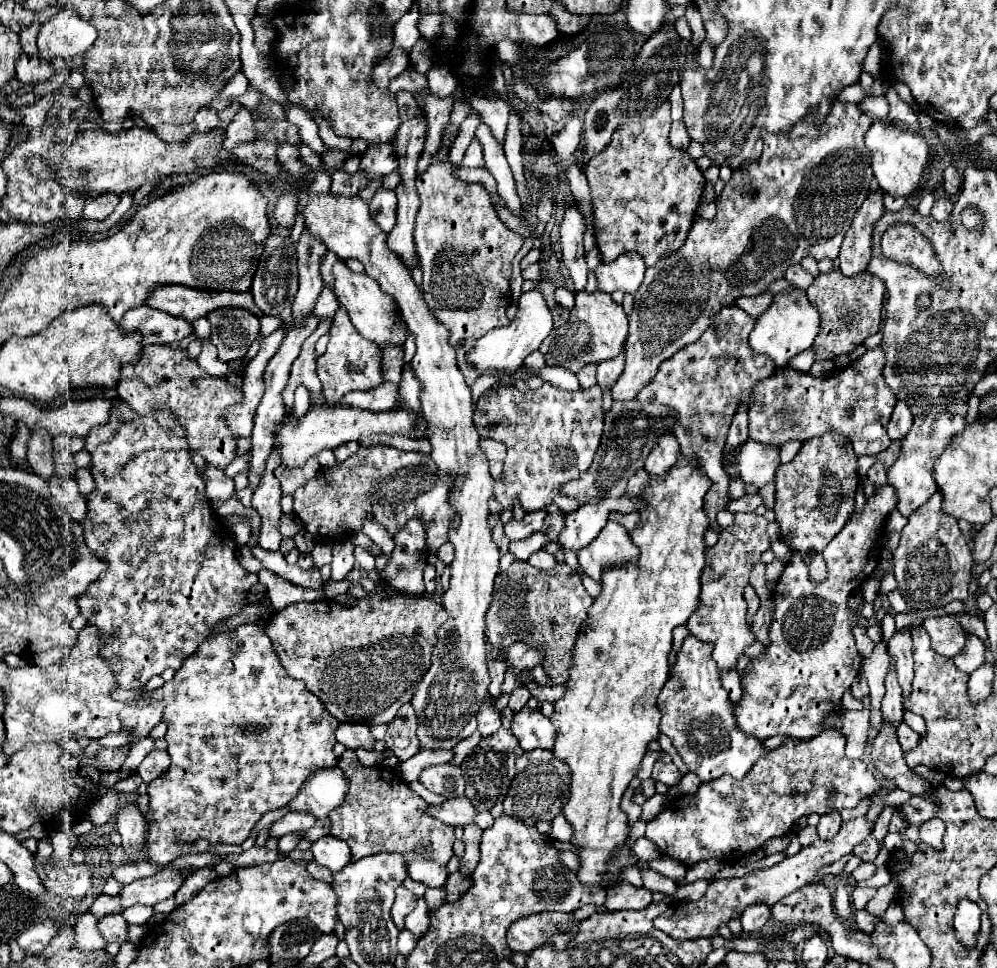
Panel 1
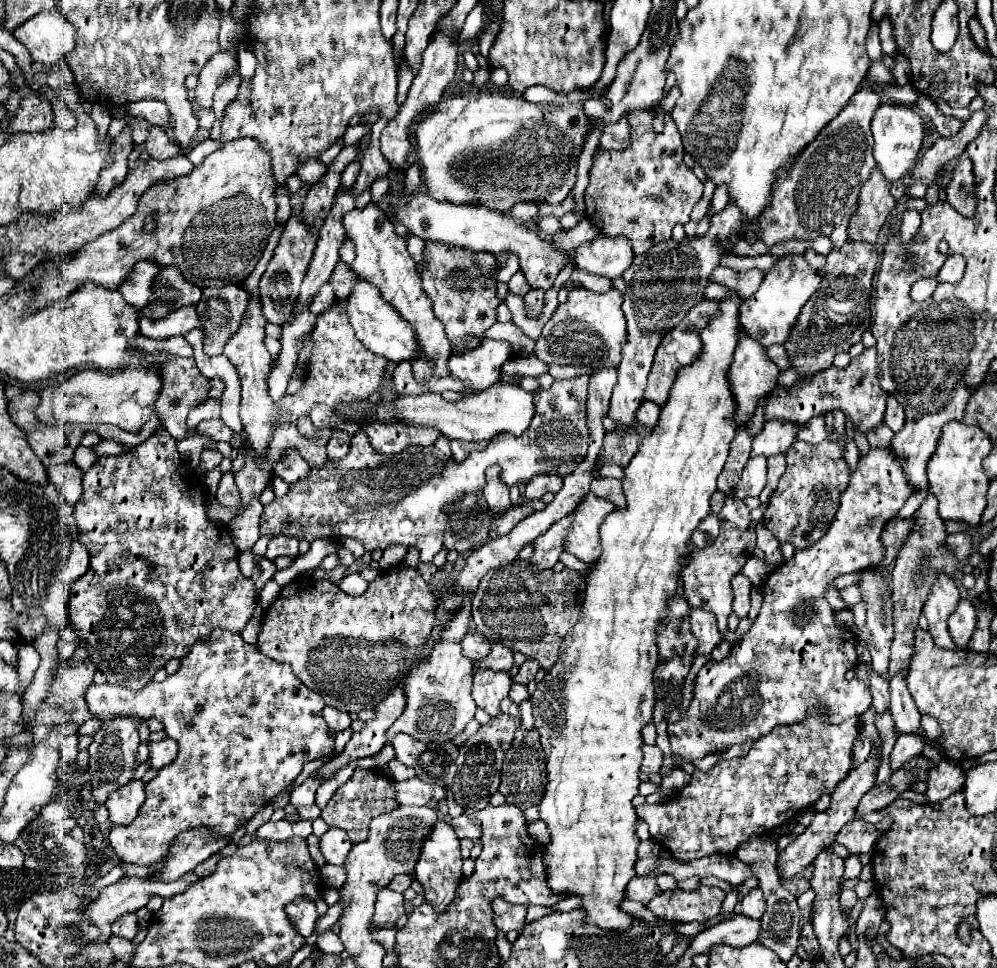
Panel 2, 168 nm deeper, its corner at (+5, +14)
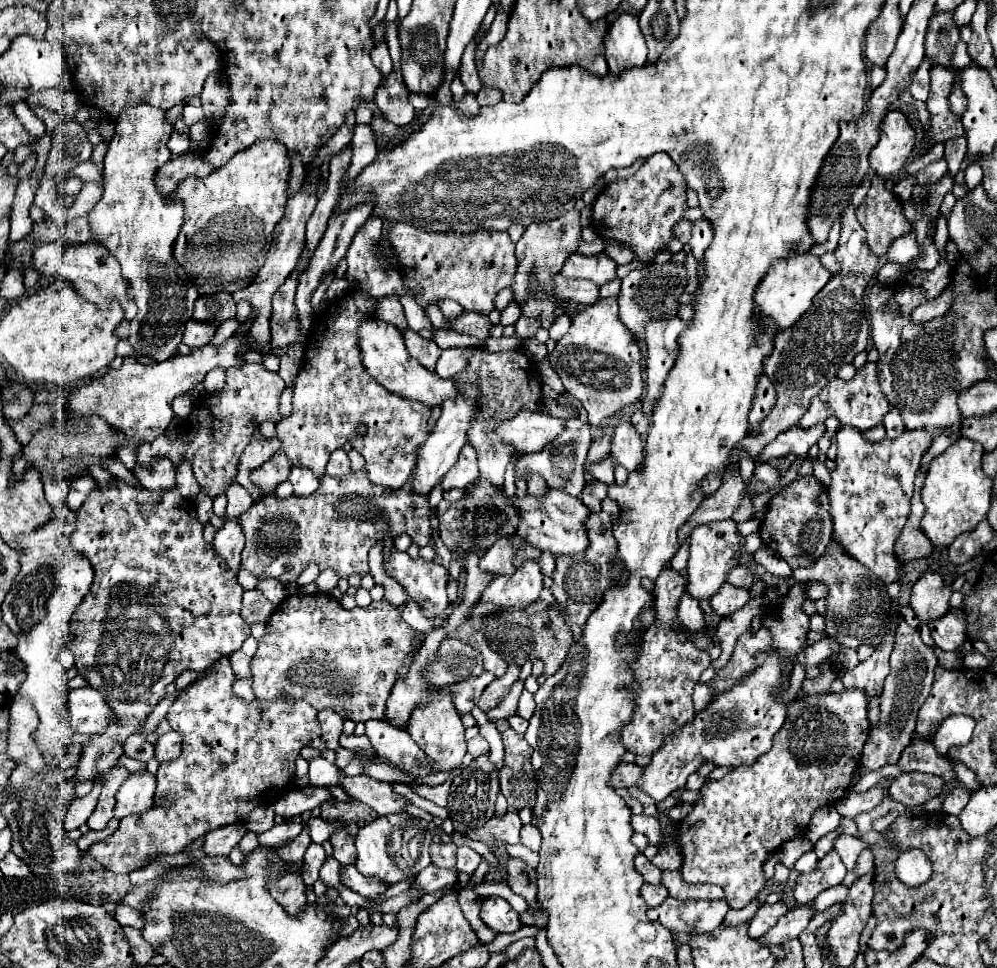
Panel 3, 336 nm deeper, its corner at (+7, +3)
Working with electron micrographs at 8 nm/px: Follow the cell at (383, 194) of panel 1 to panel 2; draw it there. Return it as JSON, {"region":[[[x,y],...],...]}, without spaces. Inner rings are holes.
{"region":[[[388,192],[378,204],[380,210],[386,212],[388,210],[386,204],[392,204],[394,212],[396,212],[394,218],[400,224],[404,224],[408,230],[412,230],[416,236],[420,236],[422,240],[436,240],[436,242],[444,242],[444,244],[452,244],[452,246],[464,246],[464,248],[472,248],[476,252],[488,250],[494,254],[508,252],[508,254],[518,256],[520,272],[524,274],[524,278],[532,290],[546,292],[548,288],[554,286],[554,280],[560,274],[560,270],[574,264],[572,256],[552,248],[552,242],[542,240],[534,230],[528,230],[522,222],[516,222],[508,214],[492,212],[488,208],[478,208],[478,206],[456,206],[450,202],[436,202],[426,194],[406,198],[402,194]]]}

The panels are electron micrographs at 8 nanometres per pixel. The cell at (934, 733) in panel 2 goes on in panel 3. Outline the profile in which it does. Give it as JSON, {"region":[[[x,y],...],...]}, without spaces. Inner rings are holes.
{"region":[[[948,757],[948,761],[954,765],[954,771],[958,773],[958,775],[956,775],[956,779],[958,779],[958,781],[962,781],[970,791],[976,791],[976,787],[980,785],[980,783],[978,783],[978,779],[976,779],[976,775],[974,775],[974,773],[972,773],[972,771],[962,763],[962,761],[952,759],[952,757]]]}

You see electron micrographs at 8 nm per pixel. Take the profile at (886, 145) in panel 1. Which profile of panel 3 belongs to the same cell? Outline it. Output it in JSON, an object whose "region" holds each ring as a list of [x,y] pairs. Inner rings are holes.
{"region":[[[888,111],[882,119],[880,141],[870,151],[870,167],[884,179],[898,177],[912,155],[916,133],[900,111]]]}

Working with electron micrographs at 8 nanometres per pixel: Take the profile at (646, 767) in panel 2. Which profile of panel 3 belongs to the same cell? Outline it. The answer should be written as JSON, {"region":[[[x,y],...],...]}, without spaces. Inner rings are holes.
{"region":[[[620,763],[618,771],[614,771],[614,779],[610,779],[610,781],[618,789],[622,789],[622,787],[630,789],[630,787],[638,785],[638,781],[642,779],[642,773],[644,773],[644,769],[636,763]]]}

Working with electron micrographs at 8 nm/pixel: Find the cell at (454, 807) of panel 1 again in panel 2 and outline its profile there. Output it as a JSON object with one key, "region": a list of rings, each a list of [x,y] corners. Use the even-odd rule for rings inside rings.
{"region":[[[418,776],[404,782],[394,782],[394,788],[398,804],[414,804],[414,806],[426,806],[430,800],[442,802],[446,792],[444,786],[422,782]]]}

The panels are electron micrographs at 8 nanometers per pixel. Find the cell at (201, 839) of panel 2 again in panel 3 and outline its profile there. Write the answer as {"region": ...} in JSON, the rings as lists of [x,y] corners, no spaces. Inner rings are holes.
{"region":[[[234,823],[230,827],[220,827],[220,829],[208,831],[204,835],[202,851],[208,857],[228,857],[244,833],[246,833],[246,827],[242,823]]]}

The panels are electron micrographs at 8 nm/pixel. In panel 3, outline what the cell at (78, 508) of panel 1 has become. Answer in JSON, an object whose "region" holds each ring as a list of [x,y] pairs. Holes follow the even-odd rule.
{"region":[[[80,475],[70,481],[70,493],[68,493],[68,505],[72,511],[78,511],[88,497],[88,493],[94,489],[94,479],[90,475]]]}

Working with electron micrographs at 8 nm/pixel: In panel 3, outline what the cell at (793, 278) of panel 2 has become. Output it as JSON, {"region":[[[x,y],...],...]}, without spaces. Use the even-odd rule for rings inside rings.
{"region":[[[802,253],[802,255],[792,255],[788,259],[780,259],[778,263],[774,263],[768,269],[766,277],[756,287],[754,305],[756,305],[758,311],[756,311],[754,317],[770,319],[772,323],[778,325],[780,331],[792,327],[806,313],[806,309],[812,305],[814,295],[828,283],[830,275],[832,273],[822,267],[818,257],[812,257],[810,253]]]}

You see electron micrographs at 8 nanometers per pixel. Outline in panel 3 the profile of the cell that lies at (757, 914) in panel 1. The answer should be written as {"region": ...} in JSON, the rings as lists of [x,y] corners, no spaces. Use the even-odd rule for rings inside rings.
{"region":[[[778,901],[776,905],[768,905],[768,903],[762,903],[760,909],[756,911],[756,915],[748,921],[748,935],[752,939],[758,939],[762,937],[768,929],[772,929],[778,919],[788,911],[788,905],[784,901]]]}

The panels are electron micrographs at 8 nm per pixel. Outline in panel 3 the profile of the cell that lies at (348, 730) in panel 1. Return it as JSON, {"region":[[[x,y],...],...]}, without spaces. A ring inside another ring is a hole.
{"region":[[[324,709],[318,713],[318,721],[320,721],[320,729],[322,729],[322,737],[326,739],[328,743],[328,749],[338,749],[340,747],[340,735],[342,735],[342,723],[344,719],[330,711],[330,709]]]}

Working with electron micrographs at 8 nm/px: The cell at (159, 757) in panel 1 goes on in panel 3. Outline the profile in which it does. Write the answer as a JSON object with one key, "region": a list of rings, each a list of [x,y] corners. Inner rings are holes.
{"region":[[[170,731],[156,741],[156,759],[160,763],[174,761],[178,759],[180,753],[182,753],[182,735],[178,735],[178,731]]]}

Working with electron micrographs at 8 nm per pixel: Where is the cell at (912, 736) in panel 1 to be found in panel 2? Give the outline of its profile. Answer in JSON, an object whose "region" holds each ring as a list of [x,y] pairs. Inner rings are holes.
{"region":[[[900,734],[898,740],[896,740],[896,746],[890,754],[890,770],[896,772],[898,768],[902,768],[904,762],[908,762],[910,758],[918,756],[924,748],[926,740],[922,736],[916,736],[916,734]]]}

